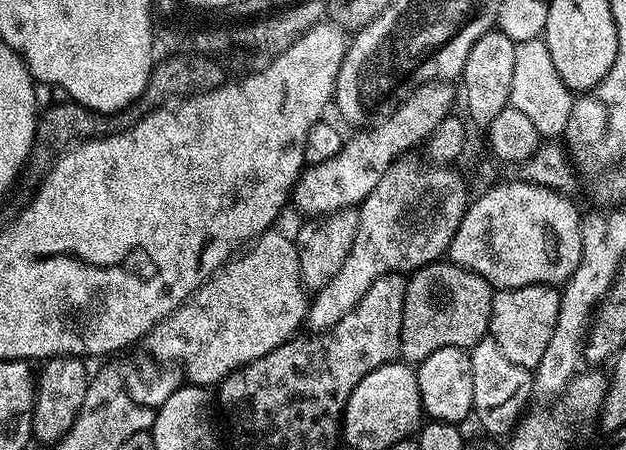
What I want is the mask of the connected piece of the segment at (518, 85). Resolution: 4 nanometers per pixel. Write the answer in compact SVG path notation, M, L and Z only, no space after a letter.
M534 38L515 42L515 73L512 75L512 92L509 95L510 105L535 124L539 136L554 139L556 135L565 134L568 118L574 106L573 92L559 77L553 66L552 57L543 38Z

